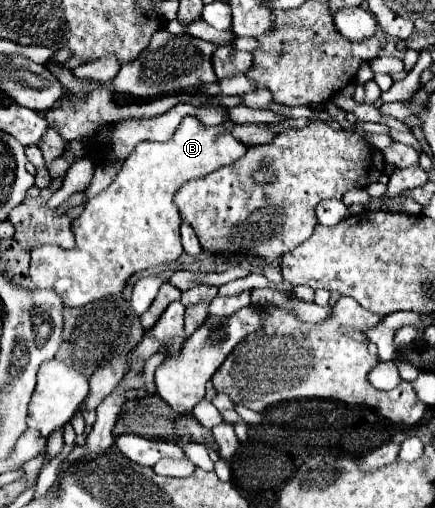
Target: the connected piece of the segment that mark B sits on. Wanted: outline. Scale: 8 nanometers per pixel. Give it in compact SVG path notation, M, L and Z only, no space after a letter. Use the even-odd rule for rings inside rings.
M186 117L170 141L166 143L138 143L138 147L124 161L120 173L112 181L112 185L88 199L82 215L74 219L72 231L78 237L74 249L62 249L58 245L38 245L34 247L30 261L30 279L36 287L46 287L56 291L66 307L82 307L90 301L98 301L106 295L116 295L124 289L130 275L158 267L164 263L172 263L182 255L180 243L180 215L174 205L176 191L188 181L196 177L204 177L232 161L240 159L246 153L246 147L230 135L228 123L218 127L204 127L194 117Z

